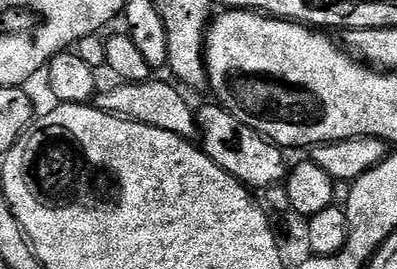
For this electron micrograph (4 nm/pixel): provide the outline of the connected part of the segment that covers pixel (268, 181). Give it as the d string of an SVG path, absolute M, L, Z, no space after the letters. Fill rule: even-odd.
M219 104L199 107L198 130L202 138L204 134L202 149L208 158L253 191L264 192L285 181L290 169L289 163L284 163L285 151L269 138L265 138L260 131L238 120L238 116L234 116L231 110Z

